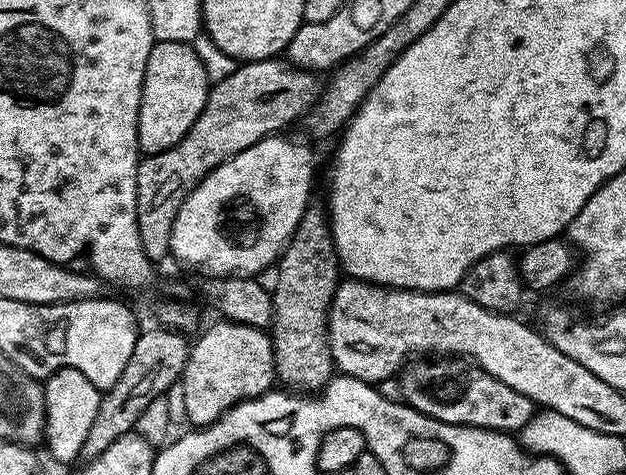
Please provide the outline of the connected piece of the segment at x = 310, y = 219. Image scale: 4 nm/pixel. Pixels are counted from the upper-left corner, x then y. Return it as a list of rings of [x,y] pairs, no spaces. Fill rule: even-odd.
[[[308,206],[301,217],[299,227],[292,233],[282,255],[277,260],[279,276],[273,286],[273,313],[275,321],[269,328],[271,344],[275,350],[275,374],[284,388],[294,389],[299,393],[319,393],[331,382],[336,370],[331,355],[331,337],[329,334],[329,312],[331,298],[335,296],[335,288],[341,282],[341,264],[339,254],[335,251],[335,238],[331,235],[329,211],[326,206]]]

